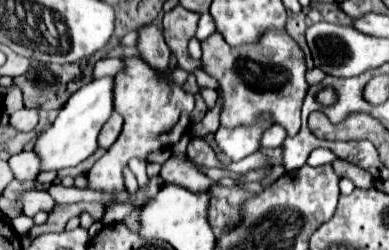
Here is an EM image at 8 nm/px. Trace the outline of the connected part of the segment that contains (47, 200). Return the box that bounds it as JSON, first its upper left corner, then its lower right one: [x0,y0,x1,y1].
[22,190,56,216]

